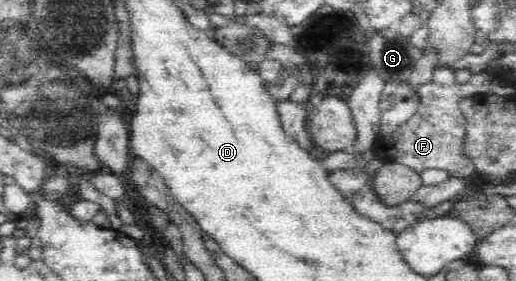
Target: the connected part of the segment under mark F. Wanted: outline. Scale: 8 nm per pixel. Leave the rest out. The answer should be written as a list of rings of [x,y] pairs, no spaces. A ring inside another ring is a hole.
[[[436,69],[433,79],[426,85],[421,87],[419,92],[420,105],[417,112],[406,122],[403,123],[397,131],[392,135],[393,139],[387,141],[387,149],[395,149],[395,151],[379,151],[377,157],[381,159],[389,159],[392,162],[399,162],[407,167],[411,167],[421,173],[425,170],[445,170],[448,171],[453,177],[465,180],[469,175],[475,173],[473,164],[469,158],[463,154],[463,139],[465,137],[465,128],[467,126],[466,120],[460,111],[460,100],[472,96],[473,94],[483,94],[490,91],[490,82],[492,81],[489,73],[481,71],[475,73],[467,83],[457,83],[446,69]]]

